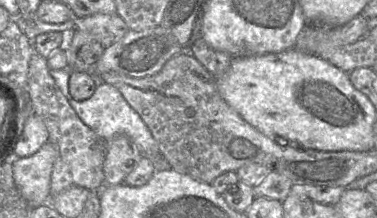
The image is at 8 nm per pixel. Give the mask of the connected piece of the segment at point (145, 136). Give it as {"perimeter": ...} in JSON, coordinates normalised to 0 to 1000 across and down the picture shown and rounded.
{"perimeter":[[[178,317],[133,321],[135,349],[151,394],[180,459],[215,555],[239,583],[273,647],[294,638],[308,619],[340,624],[393,725],[427,716],[416,647],[408,638],[393,578],[371,528],[340,477],[318,417],[302,394],[260,376],[247,436],[220,463],[194,454],[183,422],[183,362],[188,330]]]}

